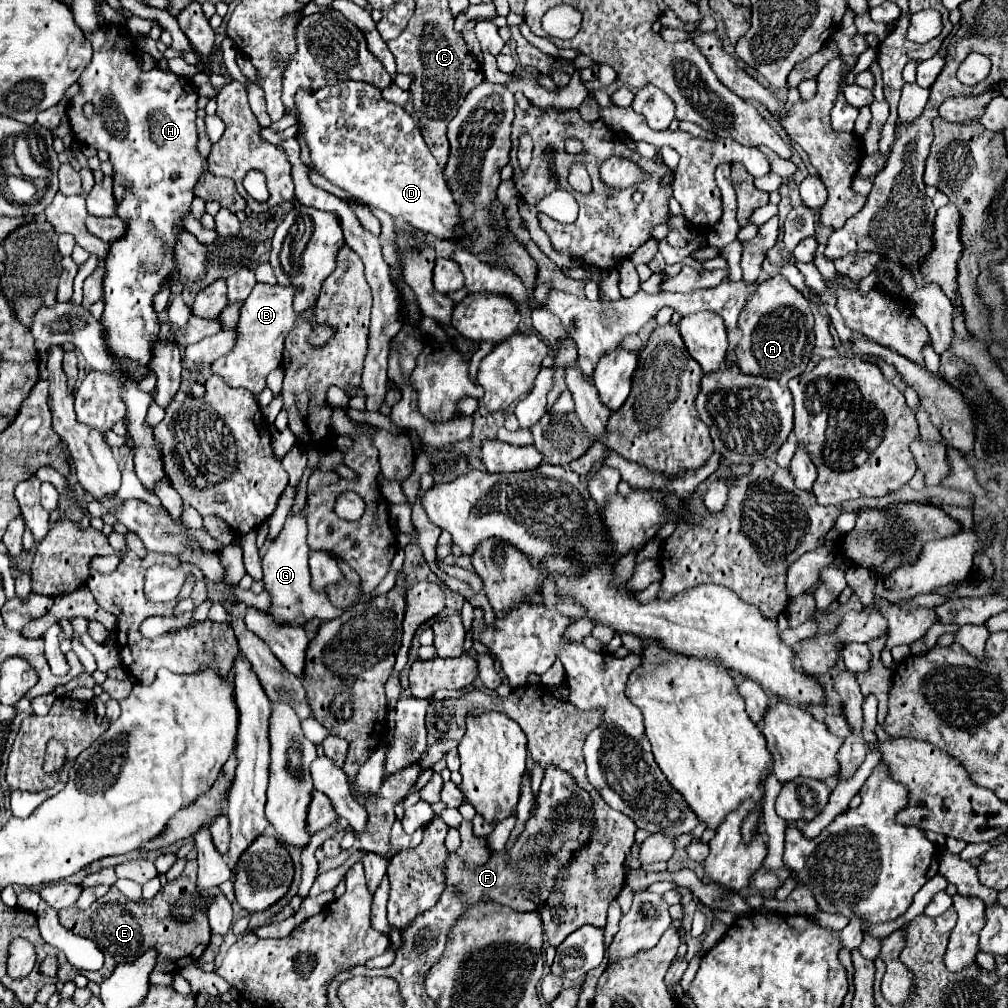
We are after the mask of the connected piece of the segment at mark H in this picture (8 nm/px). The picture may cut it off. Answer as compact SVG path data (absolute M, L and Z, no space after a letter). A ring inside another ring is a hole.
M102 25L96 29L98 33L92 33L92 31L84 31L84 37L92 43L92 61L90 65L82 71L82 75L78 77L78 85L80 85L80 91L72 97L70 101L70 107L68 107L68 119L70 119L70 127L72 127L72 133L74 139L82 145L90 145L90 147L96 147L96 149L104 149L108 151L110 155L110 163L114 167L114 197L118 201L118 207L116 207L116 215L126 223L126 231L120 239L116 239L114 243L110 243L110 249L108 249L108 255L104 259L104 269L106 269L106 275L104 275L104 293L102 293L102 301L104 301L104 313L100 317L100 323L104 327L104 343L106 347L110 349L110 355L116 355L118 363L122 361L134 361L136 365L142 365L142 367L148 367L148 361L152 357L152 345L158 337L158 315L154 311L154 295L160 293L164 287L166 287L166 279L172 279L176 273L178 273L178 267L174 267L174 235L178 235L178 231L184 231L184 217L190 213L190 205L192 205L192 199L194 199L194 187L198 183L198 179L206 173L204 167L206 167L206 161L202 159L202 155L198 153L196 145L198 145L198 129L196 129L196 111L198 111L198 93L196 93L196 87L192 85L192 79L190 77L178 77L174 73L166 73L166 71L160 71L160 69L150 69L150 71L142 71L138 67L138 61L136 61L136 49L132 45L132 37L130 35L122 35L122 33L102 33L102 31L120 31L120 27L116 25ZM134 83L142 83L142 87L136 91L134 89ZM86 103L92 103L94 105L94 115L92 117L84 116L84 105ZM172 175L178 175L176 181L172 181Z

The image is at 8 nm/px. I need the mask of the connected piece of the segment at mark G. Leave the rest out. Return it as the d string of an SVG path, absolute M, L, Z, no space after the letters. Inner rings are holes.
M300 511L286 519L284 529L274 539L274 543L270 545L270 549L266 551L262 559L264 591L270 593L270 607L266 613L274 619L274 623L304 627L314 617L330 621L344 613L344 609L338 609L330 603L324 591L316 591L312 587L310 569L308 569L308 553L310 549L306 545L306 517L304 517L304 511Z

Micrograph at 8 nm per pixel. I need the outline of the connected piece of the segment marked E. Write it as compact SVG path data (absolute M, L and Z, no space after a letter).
M197 860L188 861L180 879L166 883L166 887L160 889L158 895L148 903L144 903L144 901L134 903L128 897L124 897L118 891L118 887L110 887L110 891L104 897L100 897L88 911L80 911L76 907L60 911L60 923L64 927L68 927L72 933L94 941L106 957L104 967L100 971L88 973L90 981L100 985L106 977L112 975L112 971L114 971L114 967L118 967L118 963L132 963L138 955L144 955L148 949L154 949L158 953L154 967L158 971L166 971L166 973L174 973L190 963L196 963L202 957L204 949L210 943L210 925L208 925L206 917L196 919L194 923L190 923L186 927L176 927L176 923L170 919L172 903L180 897L180 893L194 889L196 869L198 869Z

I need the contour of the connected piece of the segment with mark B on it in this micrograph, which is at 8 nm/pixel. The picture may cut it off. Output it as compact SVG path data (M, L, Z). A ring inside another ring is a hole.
M256 283L250 297L240 307L240 317L236 323L236 345L234 349L224 355L222 359L212 363L212 375L220 375L228 387L244 387L252 393L260 393L266 385L266 375L274 371L282 361L282 347L284 339L294 327L294 321L302 315L298 315L292 307L296 289L292 285L264 285ZM242 319L246 321L246 327L242 325Z

